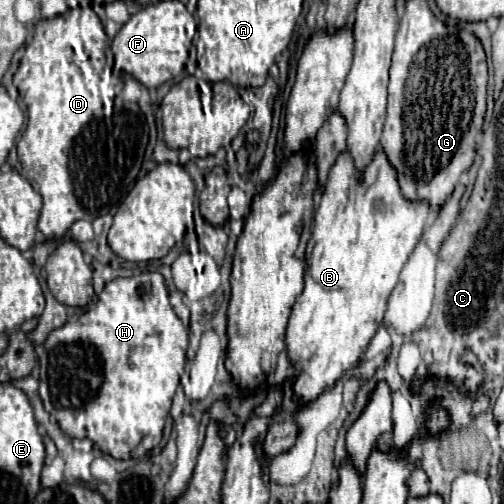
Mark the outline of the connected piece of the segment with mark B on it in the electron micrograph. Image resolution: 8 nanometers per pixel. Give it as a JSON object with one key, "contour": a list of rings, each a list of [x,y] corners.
{"contour":[[[382,150],[376,152],[372,164],[364,170],[362,182],[358,182],[354,176],[354,164],[348,152],[340,154],[336,164],[332,166],[324,194],[320,196],[320,202],[316,206],[314,228],[306,248],[304,292],[298,296],[292,308],[284,340],[286,356],[298,370],[292,390],[294,396],[298,396],[298,404],[302,408],[334,388],[334,384],[344,380],[346,374],[362,362],[362,356],[370,346],[374,334],[380,326],[384,326],[382,320],[388,298],[398,282],[402,266],[406,264],[408,256],[414,252],[414,246],[422,236],[428,212],[428,204],[404,200],[404,196],[400,196],[396,172],[392,172],[392,166],[388,164]]]}

